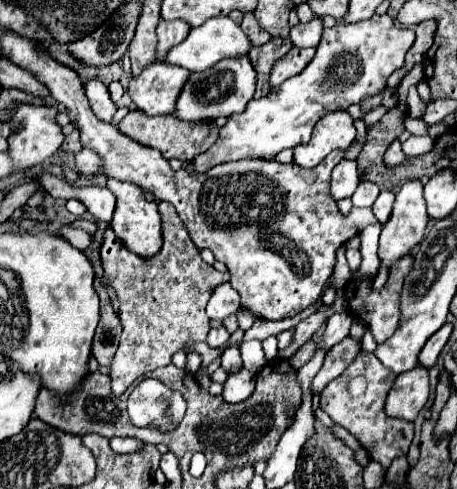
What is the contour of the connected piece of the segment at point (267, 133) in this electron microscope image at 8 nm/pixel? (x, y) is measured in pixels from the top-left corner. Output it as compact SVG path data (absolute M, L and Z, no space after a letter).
M375 13L371 19L357 23L337 21L335 27L323 31L313 61L299 75L271 89L265 97L249 101L243 113L229 117L217 143L193 159L193 171L203 173L219 163L247 157L273 159L281 149L307 143L315 123L327 111L347 109L351 103L379 93L387 77L403 65L413 41L415 31L397 27L387 13Z

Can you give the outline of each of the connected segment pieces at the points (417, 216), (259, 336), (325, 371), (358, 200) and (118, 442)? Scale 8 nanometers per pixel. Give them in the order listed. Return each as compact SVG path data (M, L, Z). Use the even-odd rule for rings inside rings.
M407 181L399 189L399 193L395 197L393 213L381 229L381 237L379 237L379 263L381 263L381 267L391 269L391 265L395 265L407 253L411 253L411 249L415 249L423 241L423 237L427 233L427 223L429 223L429 215L425 211L423 185L421 185L421 181Z
M319 298L315 303L313 303L294 317L280 321L270 321L257 318L252 327L245 331L241 343L250 341L252 339L263 341L268 336L277 335L287 329L294 328L301 320L313 314L316 311L317 307L321 306L322 304L322 299Z
M349 335L343 341L339 341L337 345L333 345L325 355L325 363L323 363L321 371L313 379L313 393L319 393L329 381L339 377L339 373L343 373L347 369L347 365L357 357L359 351L361 351L361 341L355 337L349 337Z
M363 181L363 183L359 183L359 187L353 193L351 201L353 201L355 207L371 207L373 201L377 199L377 195L379 195L379 187L375 183Z
M113 437L111 439L111 449L115 453L137 453L145 447L143 441L133 439L133 437Z

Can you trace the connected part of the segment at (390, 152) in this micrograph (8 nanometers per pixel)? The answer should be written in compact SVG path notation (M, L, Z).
M393 141L393 143L389 145L389 149L385 151L383 161L385 161L389 167L397 167L397 165L401 165L401 163L407 161L407 155L405 155L403 149L401 149L401 141Z

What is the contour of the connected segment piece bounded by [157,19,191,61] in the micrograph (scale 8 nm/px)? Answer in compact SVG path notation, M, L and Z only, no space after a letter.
M161 21L159 23L159 27L157 27L157 37L159 37L159 45L157 45L157 59L161 61L163 57L165 57L165 53L173 47L173 45L177 45L177 43L181 43L185 37L187 37L187 33L189 33L189 25L185 23L185 21Z

